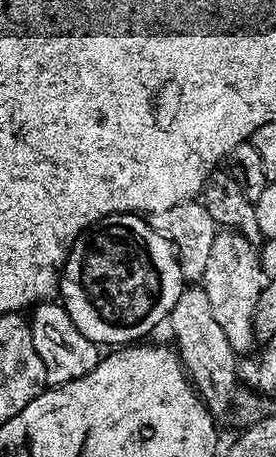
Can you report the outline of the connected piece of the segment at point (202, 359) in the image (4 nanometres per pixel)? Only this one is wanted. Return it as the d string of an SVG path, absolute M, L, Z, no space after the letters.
M188 285L171 309L169 327L175 333L174 349L183 363L184 371L190 381L201 391L203 403L212 418L222 420L233 410L233 399L237 393L235 386L235 361L237 355L225 336L225 331L218 326L213 317L213 304L209 304L209 296L205 296L202 285Z

